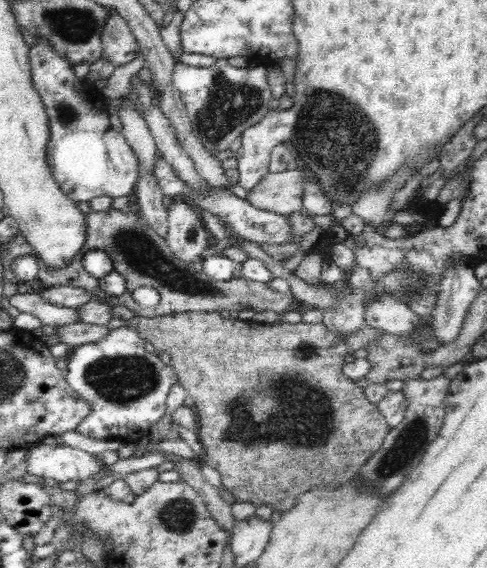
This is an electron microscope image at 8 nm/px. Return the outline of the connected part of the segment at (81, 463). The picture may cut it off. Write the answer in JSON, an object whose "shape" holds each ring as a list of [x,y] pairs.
{"shape":[[[31,444],[25,454],[27,473],[57,482],[87,480],[105,468],[93,455],[69,445]]]}

